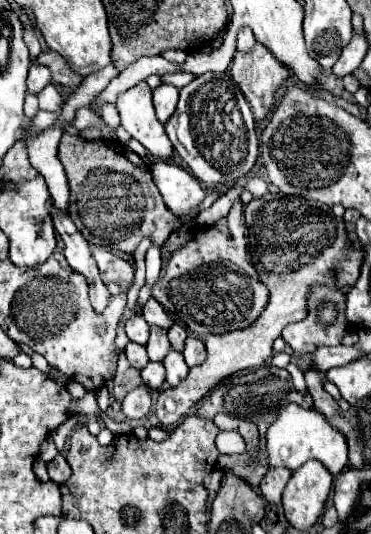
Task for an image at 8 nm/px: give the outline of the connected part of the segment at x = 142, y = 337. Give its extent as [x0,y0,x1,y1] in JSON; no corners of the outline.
[125,316,149,346]

